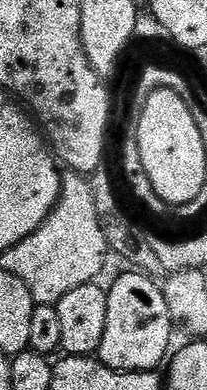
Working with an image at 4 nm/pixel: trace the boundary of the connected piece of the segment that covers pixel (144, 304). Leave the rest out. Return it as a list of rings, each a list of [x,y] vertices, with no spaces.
[[[126,272],[114,283],[109,283],[108,321],[104,327],[104,340],[100,340],[97,361],[123,374],[154,372],[167,361],[170,350],[172,323],[168,304],[162,295],[161,285],[141,272]]]

